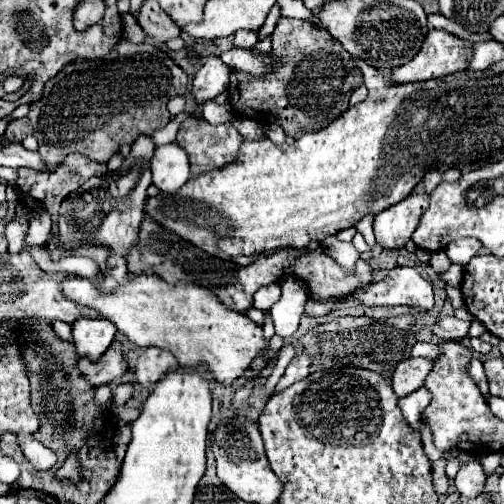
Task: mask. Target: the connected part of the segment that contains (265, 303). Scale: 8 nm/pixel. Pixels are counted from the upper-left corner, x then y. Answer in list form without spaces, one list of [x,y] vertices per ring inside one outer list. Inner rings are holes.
[[[272,283],[272,285],[260,287],[254,293],[254,307],[260,309],[260,311],[268,311],[278,299],[280,299],[280,285],[278,283]]]

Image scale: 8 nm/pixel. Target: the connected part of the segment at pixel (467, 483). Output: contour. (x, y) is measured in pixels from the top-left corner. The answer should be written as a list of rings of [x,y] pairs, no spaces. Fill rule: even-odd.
[[[474,457],[474,461],[468,461],[468,463],[464,463],[460,467],[460,471],[458,471],[456,479],[454,479],[454,485],[456,485],[456,489],[458,489],[458,493],[462,497],[472,499],[472,497],[482,493],[484,481],[486,481],[486,473],[484,473],[484,469],[480,465],[480,459]]]

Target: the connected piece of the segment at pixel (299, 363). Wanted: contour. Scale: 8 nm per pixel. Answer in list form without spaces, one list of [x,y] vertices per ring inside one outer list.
[[[304,351],[296,353],[296,357],[290,361],[290,365],[284,371],[284,375],[280,377],[280,381],[276,385],[276,391],[282,391],[282,389],[290,387],[292,383],[308,377],[310,375],[310,363],[312,363],[312,359],[310,359],[308,353],[304,353]]]

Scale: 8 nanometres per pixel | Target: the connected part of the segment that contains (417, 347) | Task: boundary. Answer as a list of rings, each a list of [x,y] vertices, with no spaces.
[[[418,341],[418,343],[414,344],[412,347],[412,357],[438,357],[438,343],[422,343],[422,341]]]

